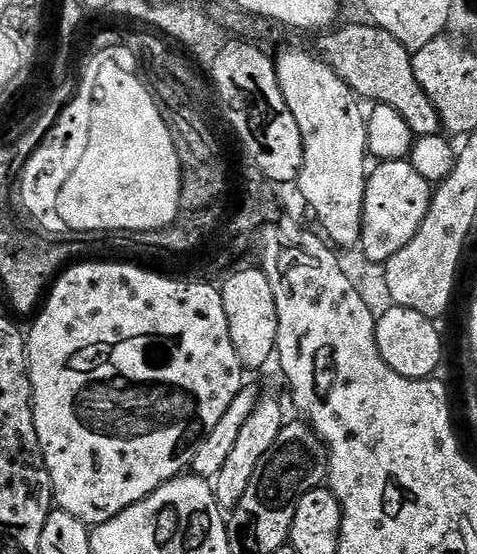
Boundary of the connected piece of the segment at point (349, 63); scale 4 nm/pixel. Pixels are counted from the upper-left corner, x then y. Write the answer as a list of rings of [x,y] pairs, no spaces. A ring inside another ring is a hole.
[[[368,22],[365,23],[349,23],[346,27],[337,25],[326,30],[318,38],[322,38],[317,43],[318,49],[316,48],[320,58],[324,59],[330,69],[346,83],[354,96],[360,97],[362,95],[363,98],[370,99],[370,104],[373,105],[379,103],[387,105],[407,123],[414,136],[438,134],[437,110],[431,105],[427,93],[423,93],[423,89],[415,77],[412,54],[402,43],[395,41],[395,37],[391,37],[391,33],[387,33],[382,27],[374,27]]]

